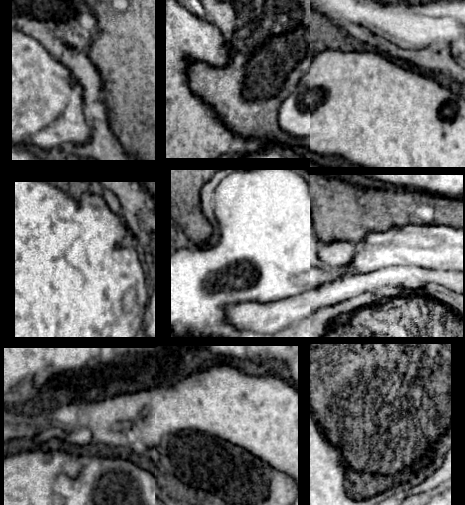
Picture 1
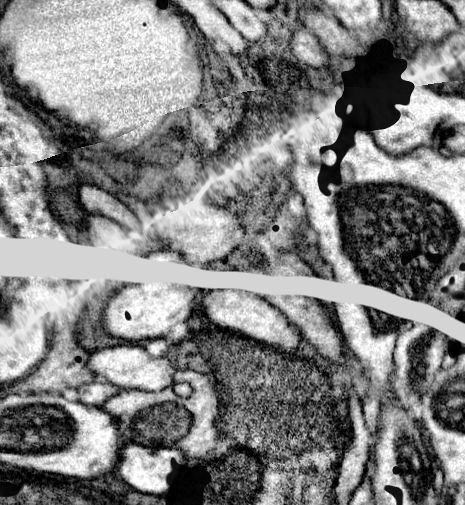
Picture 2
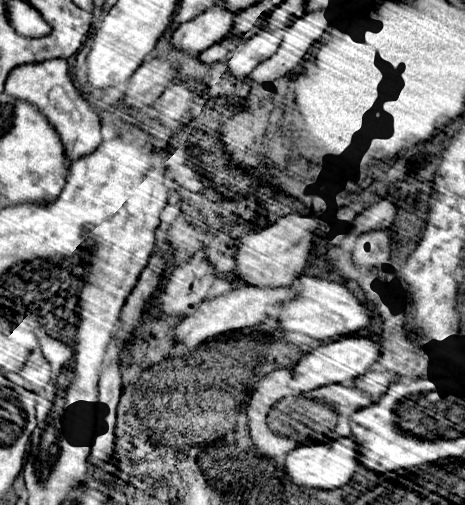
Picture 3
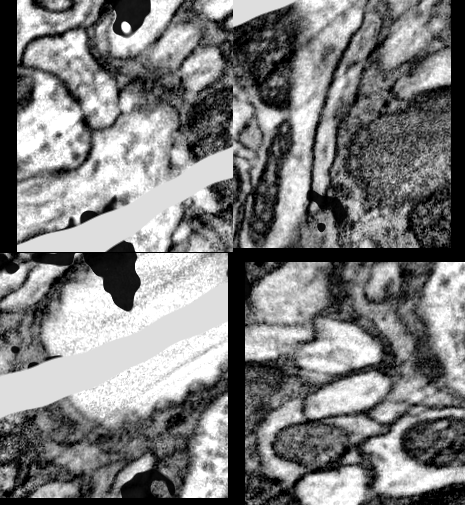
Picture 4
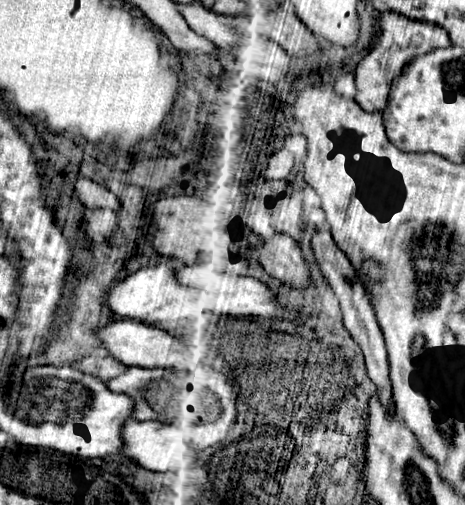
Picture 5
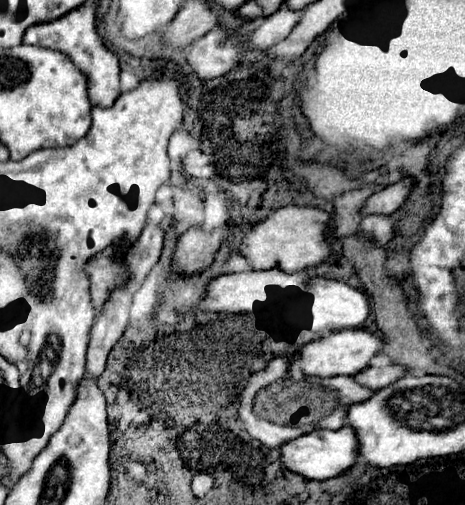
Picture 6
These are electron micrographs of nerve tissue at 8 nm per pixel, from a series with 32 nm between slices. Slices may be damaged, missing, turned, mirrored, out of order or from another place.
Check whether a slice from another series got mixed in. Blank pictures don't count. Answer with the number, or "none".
1

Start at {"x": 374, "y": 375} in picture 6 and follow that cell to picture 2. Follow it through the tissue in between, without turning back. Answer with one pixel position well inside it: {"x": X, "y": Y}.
{"x": 93, "y": 394}

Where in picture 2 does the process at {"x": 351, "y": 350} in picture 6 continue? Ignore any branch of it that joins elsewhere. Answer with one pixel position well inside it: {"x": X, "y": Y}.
{"x": 126, "y": 366}

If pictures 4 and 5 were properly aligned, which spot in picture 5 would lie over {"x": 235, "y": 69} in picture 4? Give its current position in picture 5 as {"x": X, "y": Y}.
{"x": 464, "y": 276}

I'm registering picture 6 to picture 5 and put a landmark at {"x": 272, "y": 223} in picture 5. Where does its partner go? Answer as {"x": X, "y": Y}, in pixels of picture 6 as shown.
{"x": 200, "y": 221}

